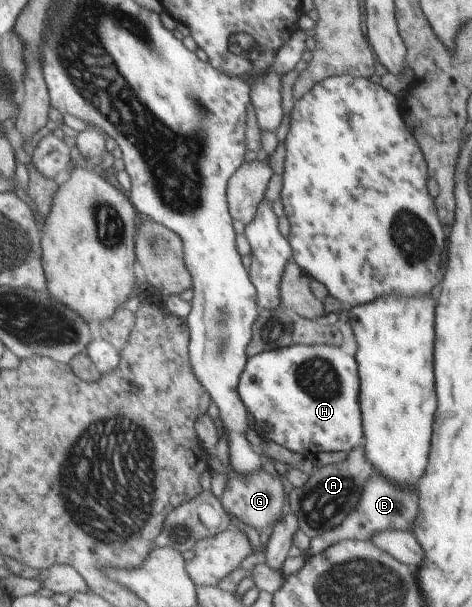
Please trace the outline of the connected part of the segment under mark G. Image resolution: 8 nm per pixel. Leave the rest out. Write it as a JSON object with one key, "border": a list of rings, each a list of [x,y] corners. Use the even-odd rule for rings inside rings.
{"border":[[[231,470],[228,472],[229,482],[222,493],[220,503],[233,518],[239,520],[239,524],[251,524],[253,530],[261,530],[269,524],[277,524],[281,520],[281,508],[283,508],[283,488],[279,477],[270,476],[263,470],[256,471],[248,477],[236,475]]]}

